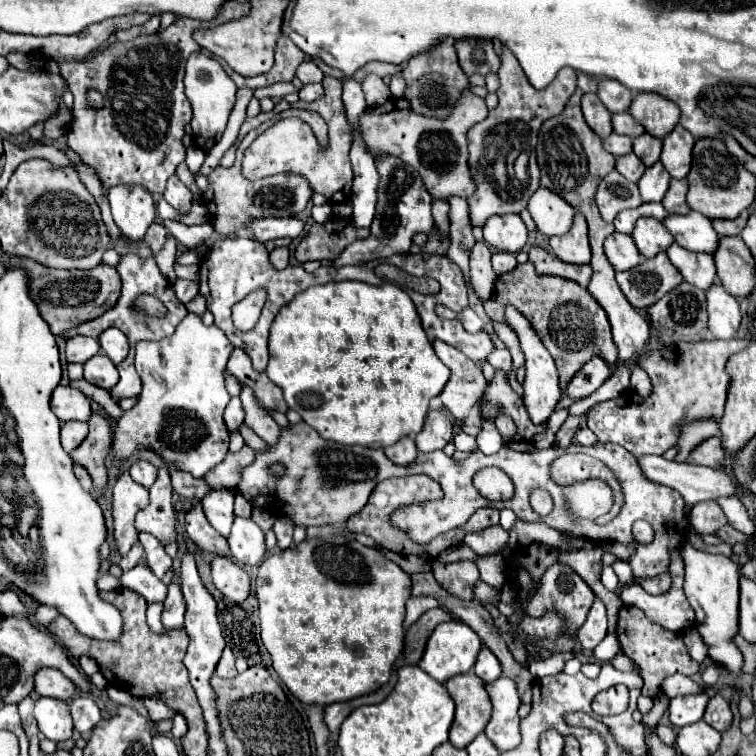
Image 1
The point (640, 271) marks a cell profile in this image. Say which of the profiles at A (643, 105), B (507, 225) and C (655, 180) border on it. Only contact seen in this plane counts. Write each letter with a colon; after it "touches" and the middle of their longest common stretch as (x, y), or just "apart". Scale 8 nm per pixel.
A: apart
B: apart
C: apart

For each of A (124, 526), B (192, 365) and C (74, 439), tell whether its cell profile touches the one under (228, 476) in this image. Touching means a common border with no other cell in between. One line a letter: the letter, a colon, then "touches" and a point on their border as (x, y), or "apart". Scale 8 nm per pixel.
A: apart
B: touches (216, 465)
C: apart

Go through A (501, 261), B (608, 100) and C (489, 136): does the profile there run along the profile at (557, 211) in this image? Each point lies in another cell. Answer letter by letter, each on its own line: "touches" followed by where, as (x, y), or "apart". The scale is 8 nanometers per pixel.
A: apart
B: apart
C: touches (531, 196)

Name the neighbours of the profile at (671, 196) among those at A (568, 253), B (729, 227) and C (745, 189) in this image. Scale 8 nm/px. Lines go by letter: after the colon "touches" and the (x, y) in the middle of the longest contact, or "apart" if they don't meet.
A: apart
B: apart
C: touches (686, 195)

